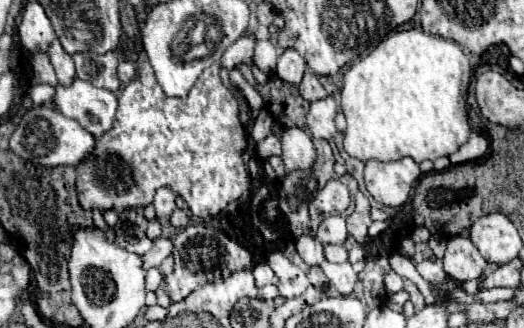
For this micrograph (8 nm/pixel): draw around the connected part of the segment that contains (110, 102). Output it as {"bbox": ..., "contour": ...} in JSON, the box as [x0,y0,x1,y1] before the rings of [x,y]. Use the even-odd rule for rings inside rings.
{"bbox":[54,78,118,136],"contour":[[[76,78],[70,88],[56,86],[54,104],[64,116],[74,118],[92,136],[100,136],[112,128],[118,98],[106,88],[96,88]]]}

